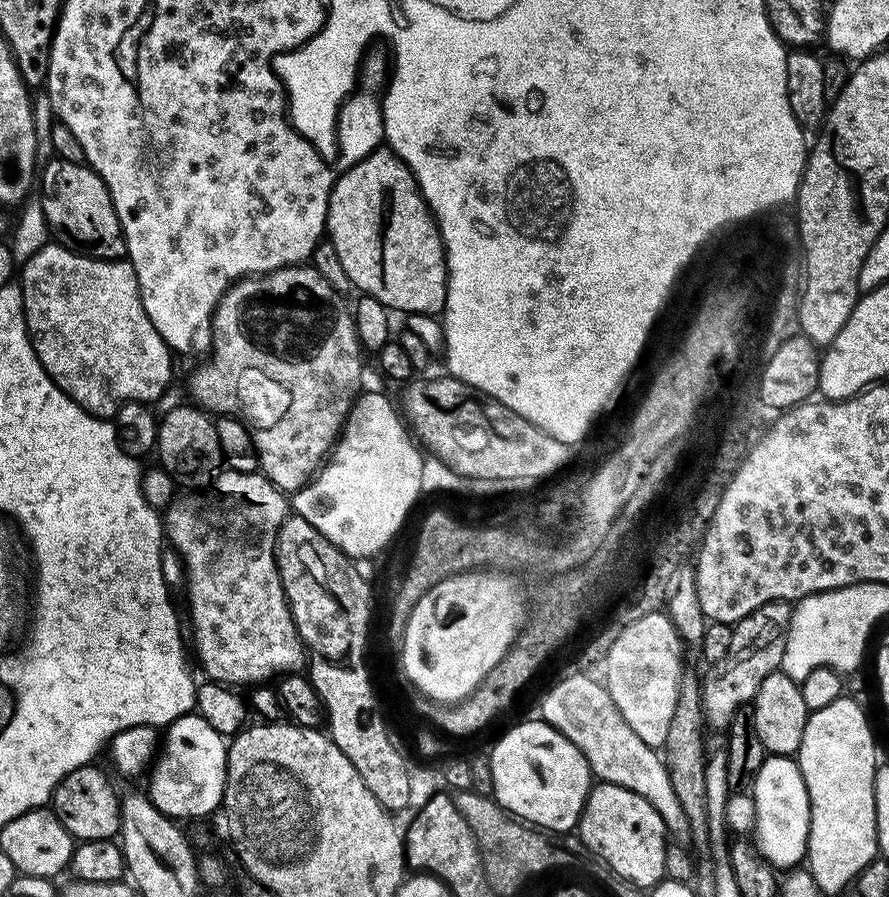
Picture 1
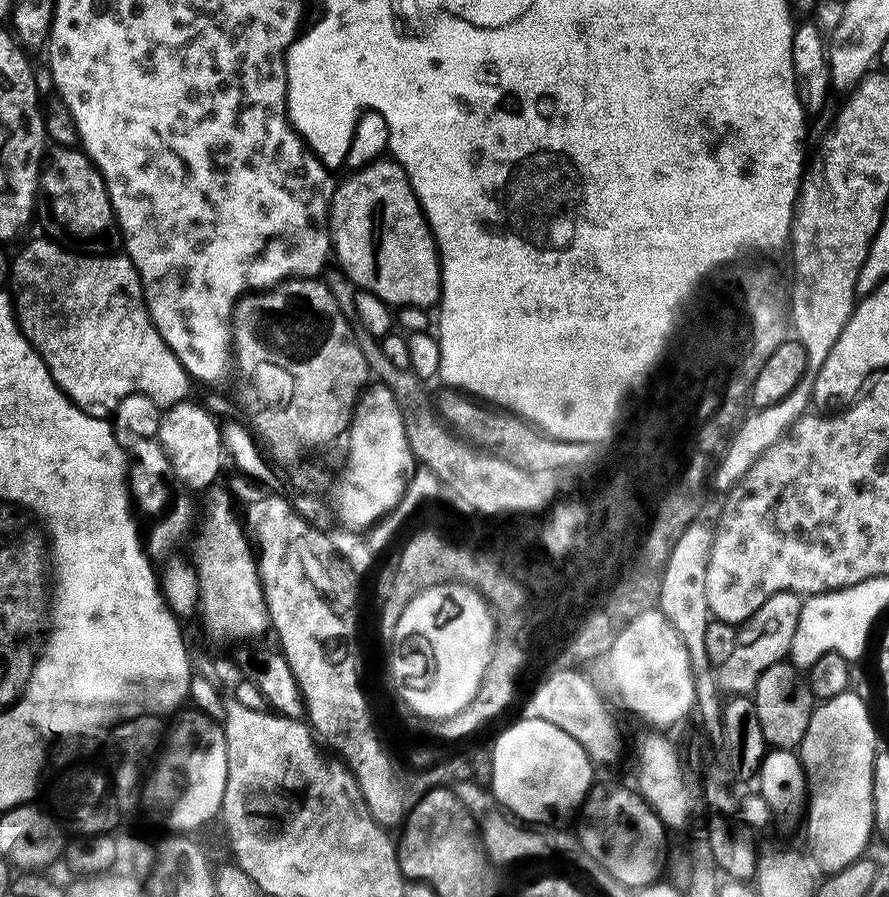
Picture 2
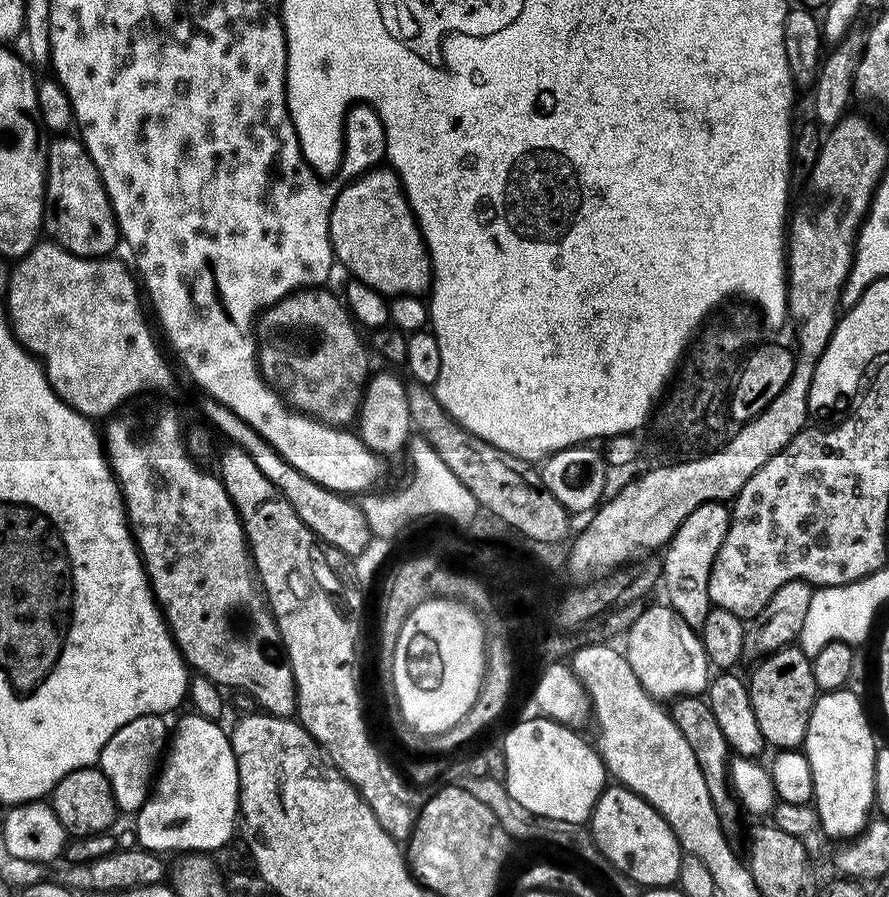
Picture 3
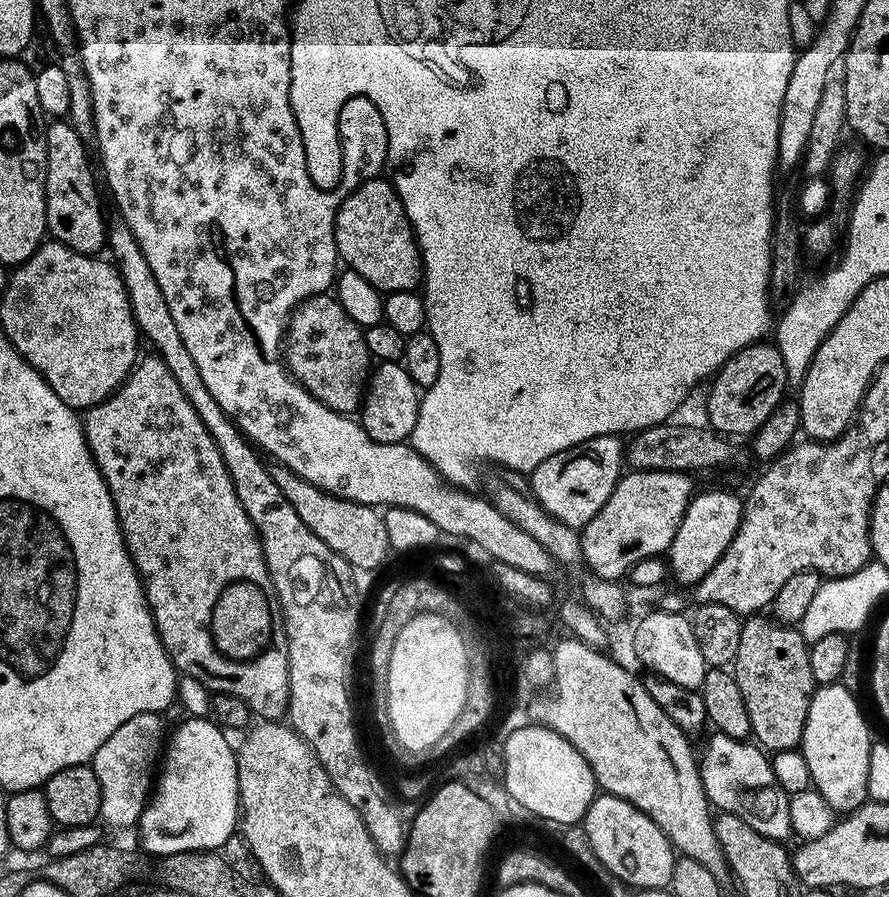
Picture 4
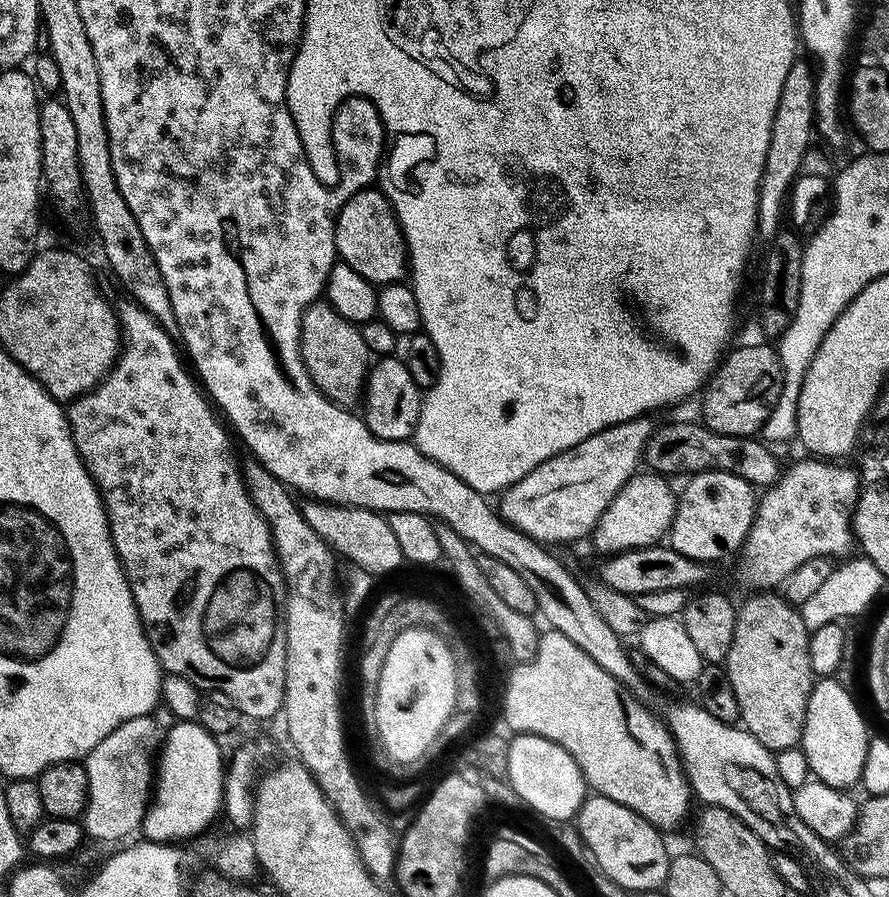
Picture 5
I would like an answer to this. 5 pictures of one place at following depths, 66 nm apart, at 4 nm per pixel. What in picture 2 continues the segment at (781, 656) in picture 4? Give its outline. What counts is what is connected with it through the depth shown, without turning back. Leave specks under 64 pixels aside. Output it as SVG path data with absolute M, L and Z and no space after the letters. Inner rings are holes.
M778 662L769 663L764 668L766 669L765 672L757 680L754 680L754 699L758 710L758 723L762 725L762 734L766 738L766 742L773 749L796 750L799 749L800 744L804 740L806 730L810 726L814 697L805 673L800 668L791 662L785 662L785 664L774 663Z

